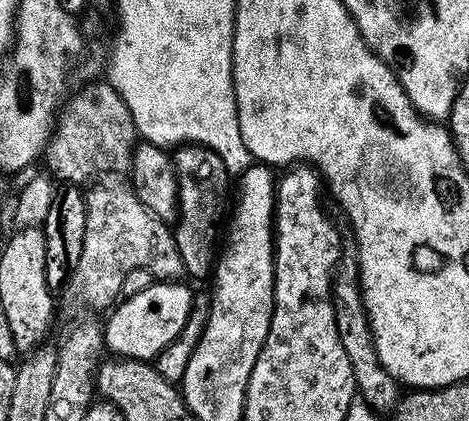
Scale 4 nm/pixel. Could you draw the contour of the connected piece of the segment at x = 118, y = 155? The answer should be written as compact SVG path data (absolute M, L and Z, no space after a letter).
M100 79L93 85L78 90L71 97L72 94L63 102L52 131L52 137L42 154L42 161L48 164L46 166L47 172L57 182L79 186L83 186L84 181L88 181L87 183L95 182L99 178L96 177L99 173L127 174L132 168L132 151L137 144L138 134L134 119L130 115L130 107L126 107L122 95L118 95L116 88L109 85L107 80Z

